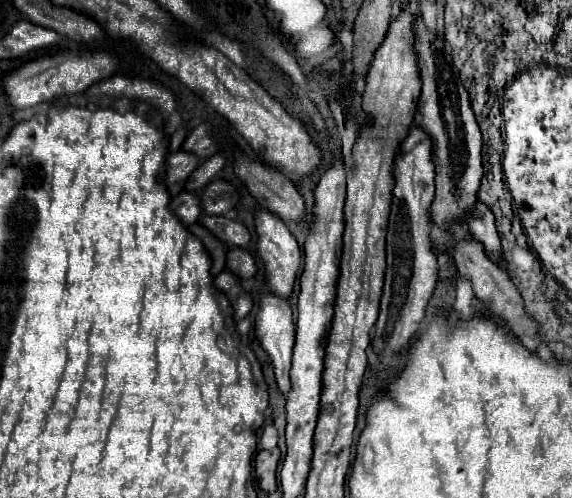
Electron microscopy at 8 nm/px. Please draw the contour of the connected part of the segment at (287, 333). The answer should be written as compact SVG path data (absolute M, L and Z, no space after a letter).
M263 293L261 309L255 319L255 333L273 361L279 391L287 395L291 391L289 371L291 371L291 353L295 343L295 327L293 327L289 303L271 293Z

